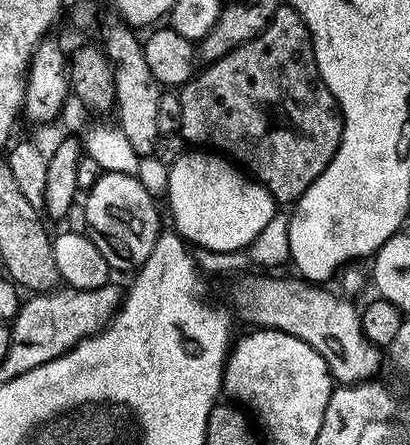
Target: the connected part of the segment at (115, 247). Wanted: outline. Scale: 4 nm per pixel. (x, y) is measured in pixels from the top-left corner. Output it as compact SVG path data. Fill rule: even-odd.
M104 172L94 183L94 187L87 190L84 201L84 221L88 224L87 232L93 243L98 247L98 251L105 256L106 263L112 271L118 269L139 270L141 265L150 259L150 251L154 243L160 238L162 226L160 226L160 209L156 206L157 198L131 173L110 173Z

